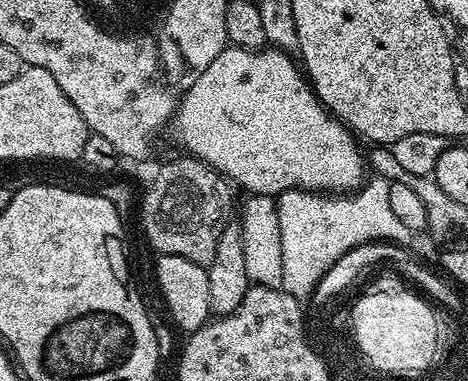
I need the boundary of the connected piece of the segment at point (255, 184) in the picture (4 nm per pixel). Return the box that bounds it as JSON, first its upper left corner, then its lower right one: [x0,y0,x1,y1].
[171,46,367,198]

